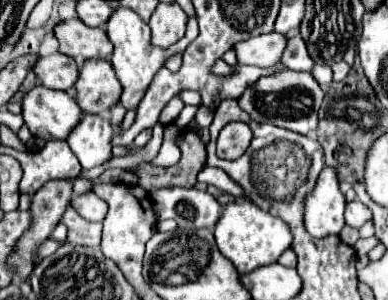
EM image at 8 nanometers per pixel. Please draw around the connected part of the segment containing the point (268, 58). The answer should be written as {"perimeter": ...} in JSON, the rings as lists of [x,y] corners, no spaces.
{"perimeter":[[[277,31],[267,33],[267,35],[257,35],[253,39],[247,39],[235,45],[237,61],[241,65],[275,67],[281,63],[285,45],[287,45],[287,37]]]}

